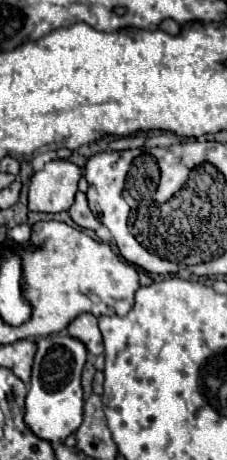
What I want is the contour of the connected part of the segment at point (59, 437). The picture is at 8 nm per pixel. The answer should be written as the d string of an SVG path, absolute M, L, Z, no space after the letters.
M67 333L51 335L47 341L37 341L37 355L29 393L25 397L25 423L39 437L49 443L61 443L75 433L83 421L83 389L81 369L87 361L87 349L81 341Z

